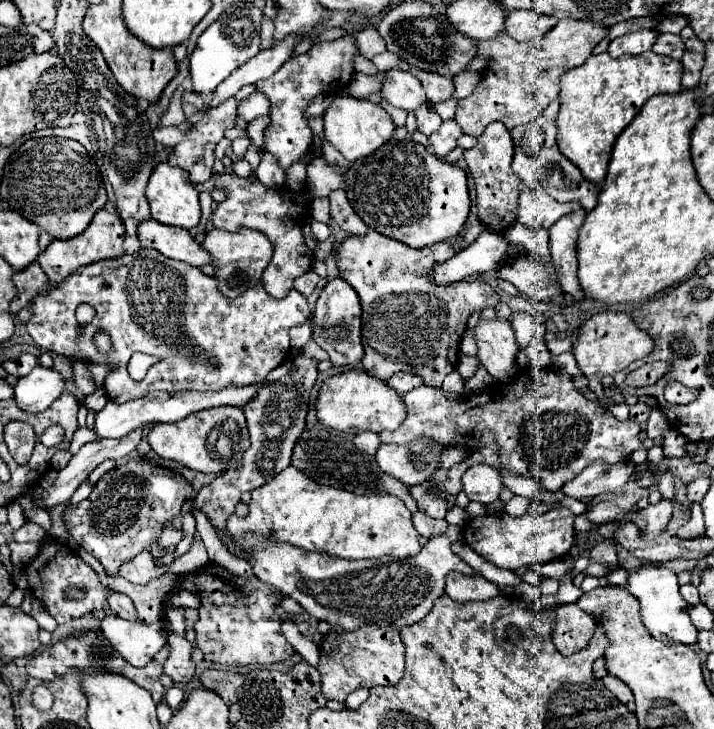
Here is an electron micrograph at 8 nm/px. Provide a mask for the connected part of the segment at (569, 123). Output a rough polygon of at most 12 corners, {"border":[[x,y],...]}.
{"border":[[590,55],[560,77],[558,149],[602,183],[618,135],[682,63]]}

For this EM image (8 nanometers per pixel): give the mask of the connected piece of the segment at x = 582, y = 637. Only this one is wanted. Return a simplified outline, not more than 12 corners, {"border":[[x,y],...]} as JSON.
{"border":[[542,603],[556,613],[552,643],[564,655],[594,635],[592,615],[574,603]]}

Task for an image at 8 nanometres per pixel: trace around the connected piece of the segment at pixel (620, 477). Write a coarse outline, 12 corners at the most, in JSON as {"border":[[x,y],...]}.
{"border":[[594,461],[562,491],[574,499],[620,493],[634,463]]}

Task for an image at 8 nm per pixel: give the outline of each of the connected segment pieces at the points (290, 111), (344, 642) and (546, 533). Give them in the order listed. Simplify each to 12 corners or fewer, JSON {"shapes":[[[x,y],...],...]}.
{"shapes":[[[352,35],[290,57],[256,89],[270,99],[266,151],[282,169],[310,151],[304,117],[354,73]],[[394,627],[332,629],[318,671],[322,695],[396,685],[404,643]],[[574,513],[490,514],[463,540],[518,571],[568,555]]]}

